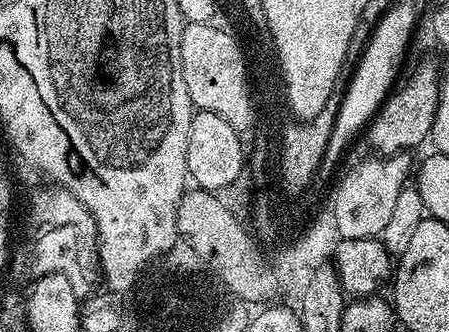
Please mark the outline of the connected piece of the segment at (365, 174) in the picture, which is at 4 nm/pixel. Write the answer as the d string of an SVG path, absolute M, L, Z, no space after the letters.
M410 153L371 157L375 158L367 158L364 162L357 163L336 184L335 195L329 201L330 210L336 216L340 238L379 238L382 230L394 220L399 197L403 194L403 185L406 182L408 185L409 175L413 170Z

